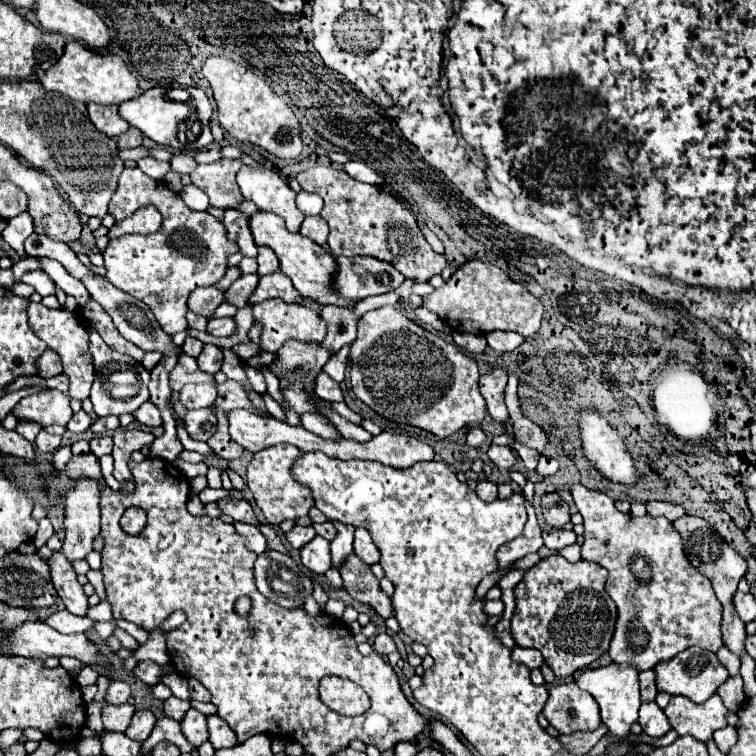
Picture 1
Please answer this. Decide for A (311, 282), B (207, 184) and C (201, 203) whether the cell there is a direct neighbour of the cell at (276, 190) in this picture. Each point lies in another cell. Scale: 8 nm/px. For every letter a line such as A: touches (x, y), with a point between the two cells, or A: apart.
A: touches (282, 218)
B: touches (238, 183)
C: apart

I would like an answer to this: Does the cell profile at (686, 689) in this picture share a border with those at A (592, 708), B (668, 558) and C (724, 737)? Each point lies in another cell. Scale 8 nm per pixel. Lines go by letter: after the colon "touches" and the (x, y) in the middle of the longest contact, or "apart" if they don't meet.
A: apart
B: touches (684, 650)
C: apart

